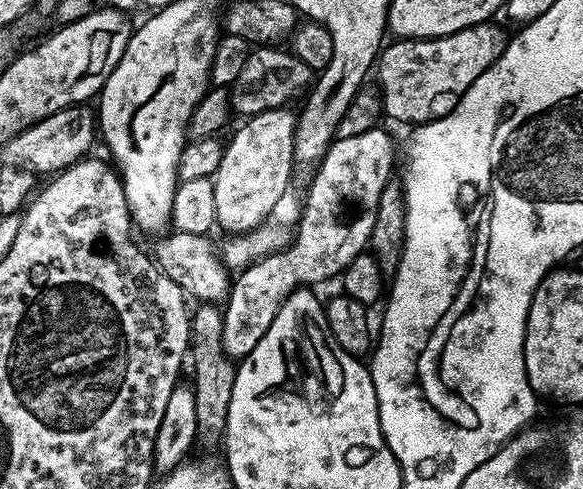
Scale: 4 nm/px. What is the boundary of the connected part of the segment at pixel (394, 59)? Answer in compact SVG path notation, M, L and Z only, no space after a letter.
M495 21L478 23L436 39L395 39L388 42L380 50L377 60L377 90L383 100L382 114L410 125L426 122L429 117L424 112L427 103L443 95L449 99L463 95L465 89L469 89L469 85L489 69L489 65L499 60L508 42L508 32L503 32Z

